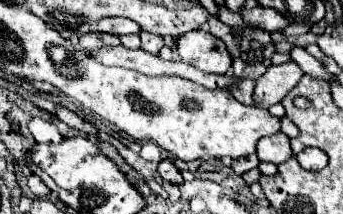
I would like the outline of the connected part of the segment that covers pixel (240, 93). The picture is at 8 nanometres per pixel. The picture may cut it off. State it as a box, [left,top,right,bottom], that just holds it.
[228,79,254,105]

